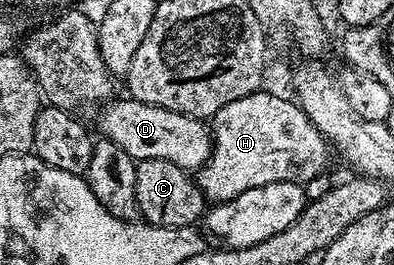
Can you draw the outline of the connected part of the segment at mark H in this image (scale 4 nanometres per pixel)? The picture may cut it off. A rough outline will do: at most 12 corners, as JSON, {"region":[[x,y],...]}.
{"region":[[260,90],[210,117],[204,201],[307,186],[328,139],[294,99]]}

